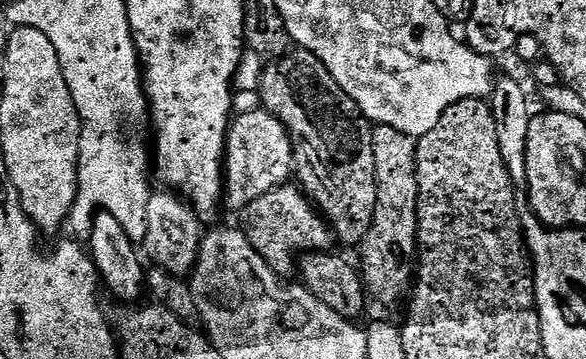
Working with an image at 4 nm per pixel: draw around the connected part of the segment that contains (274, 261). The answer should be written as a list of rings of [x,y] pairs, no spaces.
[[[293,184],[280,186],[277,190],[259,196],[259,200],[245,207],[243,217],[245,237],[249,239],[257,255],[279,276],[285,276],[292,266],[294,269],[298,256],[310,251],[324,251],[329,246],[328,242],[331,242],[331,231],[325,219]]]

